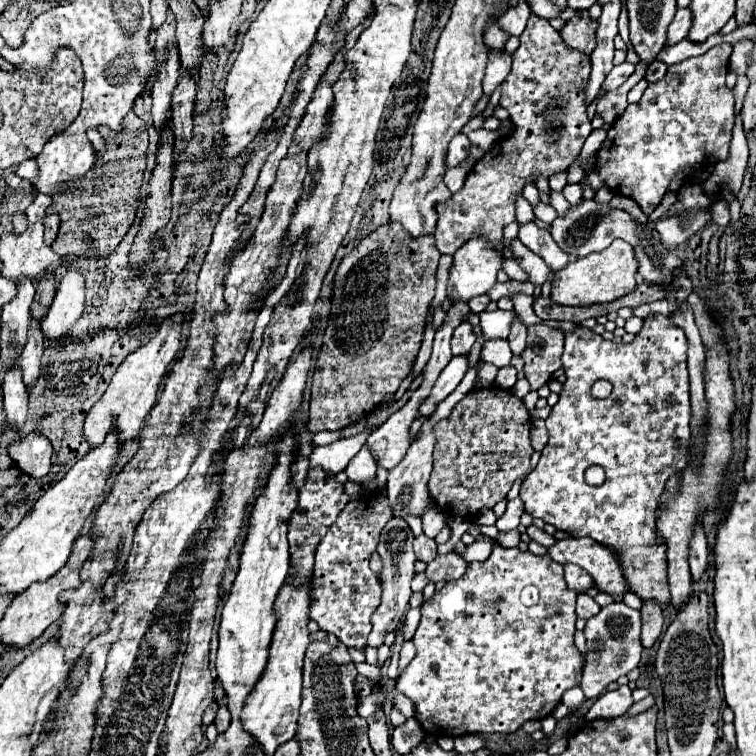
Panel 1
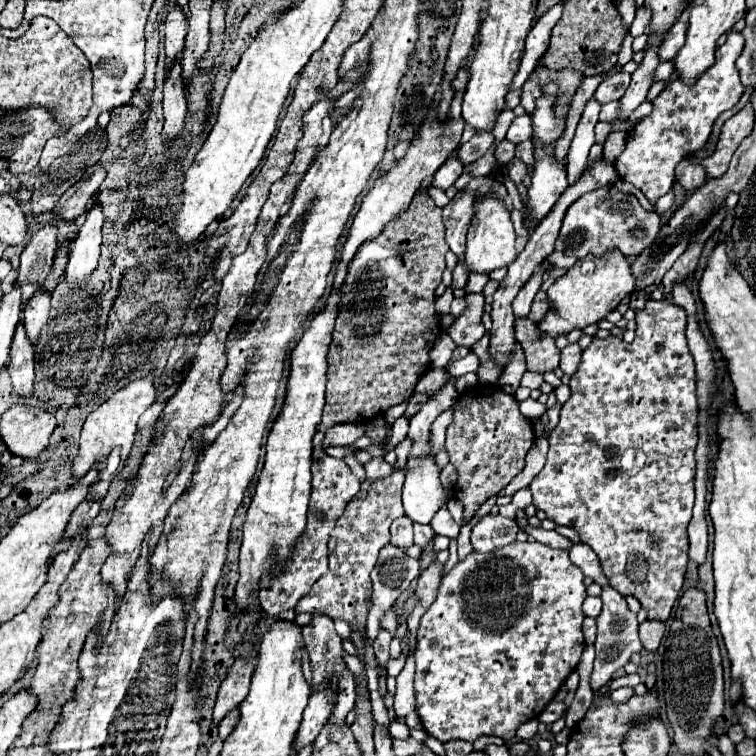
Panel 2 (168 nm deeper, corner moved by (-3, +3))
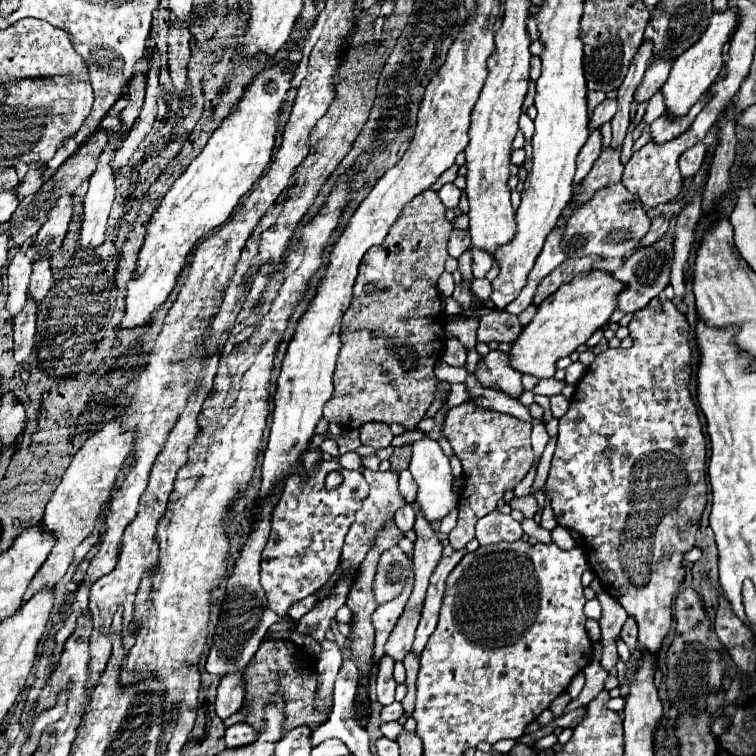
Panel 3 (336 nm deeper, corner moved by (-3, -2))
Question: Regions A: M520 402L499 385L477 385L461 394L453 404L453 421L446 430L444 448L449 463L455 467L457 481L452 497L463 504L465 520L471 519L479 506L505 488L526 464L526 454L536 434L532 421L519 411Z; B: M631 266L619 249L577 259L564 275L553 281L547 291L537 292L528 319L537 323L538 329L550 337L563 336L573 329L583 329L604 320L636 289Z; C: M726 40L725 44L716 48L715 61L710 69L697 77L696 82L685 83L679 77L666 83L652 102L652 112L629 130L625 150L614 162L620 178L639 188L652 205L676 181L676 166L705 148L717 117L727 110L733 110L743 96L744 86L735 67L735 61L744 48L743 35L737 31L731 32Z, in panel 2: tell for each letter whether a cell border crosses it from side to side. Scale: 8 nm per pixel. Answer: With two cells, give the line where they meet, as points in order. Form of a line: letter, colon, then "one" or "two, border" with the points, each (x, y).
A: one
B: two, border (546, 291), (549, 311), (537, 323)
C: one

